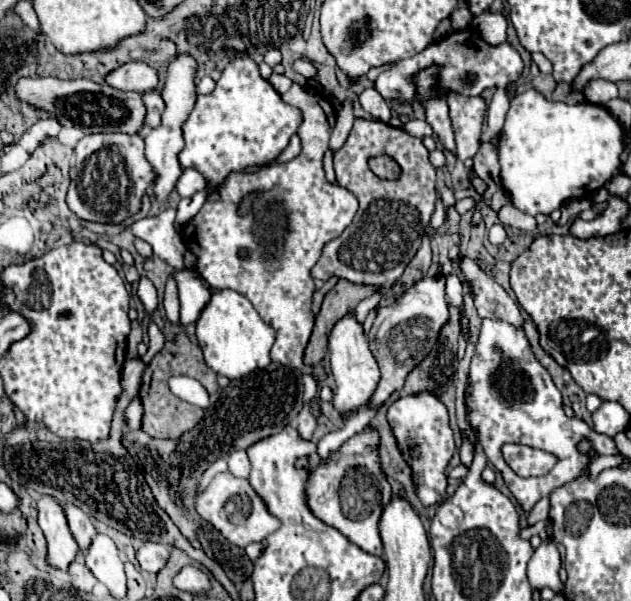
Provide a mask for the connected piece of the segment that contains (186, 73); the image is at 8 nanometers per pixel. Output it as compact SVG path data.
M175 56L175 60L167 66L167 78L165 78L165 86L161 90L161 98L165 102L165 110L161 114L161 124L157 128L153 128L147 136L145 136L145 156L151 162L151 166L155 168L155 186L153 186L153 194L159 200L167 200L169 192L173 190L177 178L181 176L181 166L179 166L179 152L183 148L183 130L181 126L185 124L185 120L189 118L189 112L193 110L193 104L197 100L197 92L195 92L195 74L197 74L197 60L193 60L193 56Z

